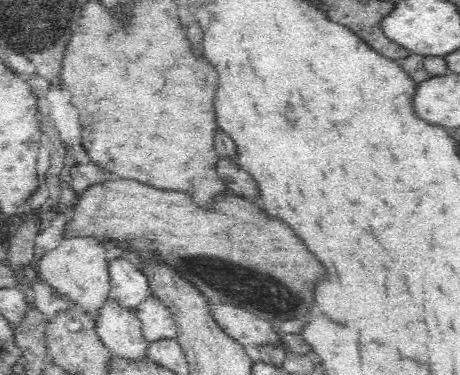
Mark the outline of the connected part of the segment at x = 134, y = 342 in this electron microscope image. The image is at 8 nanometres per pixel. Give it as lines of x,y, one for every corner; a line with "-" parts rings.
112,297
103,299
103,305
99,307
99,315
95,317
95,331
100,340
109,349
113,356
121,358
139,358
146,356
148,343
143,339
142,323
137,316
137,311
121,307

